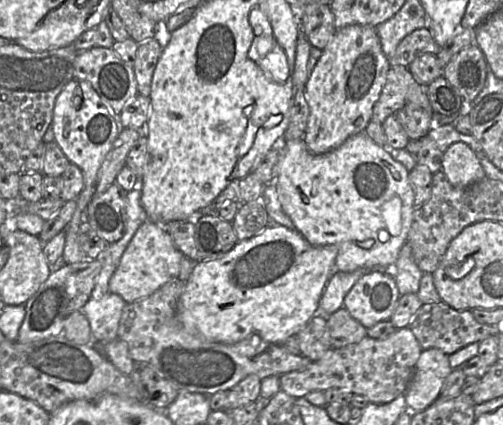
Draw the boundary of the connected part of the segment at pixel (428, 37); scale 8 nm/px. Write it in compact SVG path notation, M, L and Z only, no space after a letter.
M416 29L400 41L393 56L389 57L388 61L390 66L407 68L418 55L425 53L436 55L441 48L435 42L429 29Z

